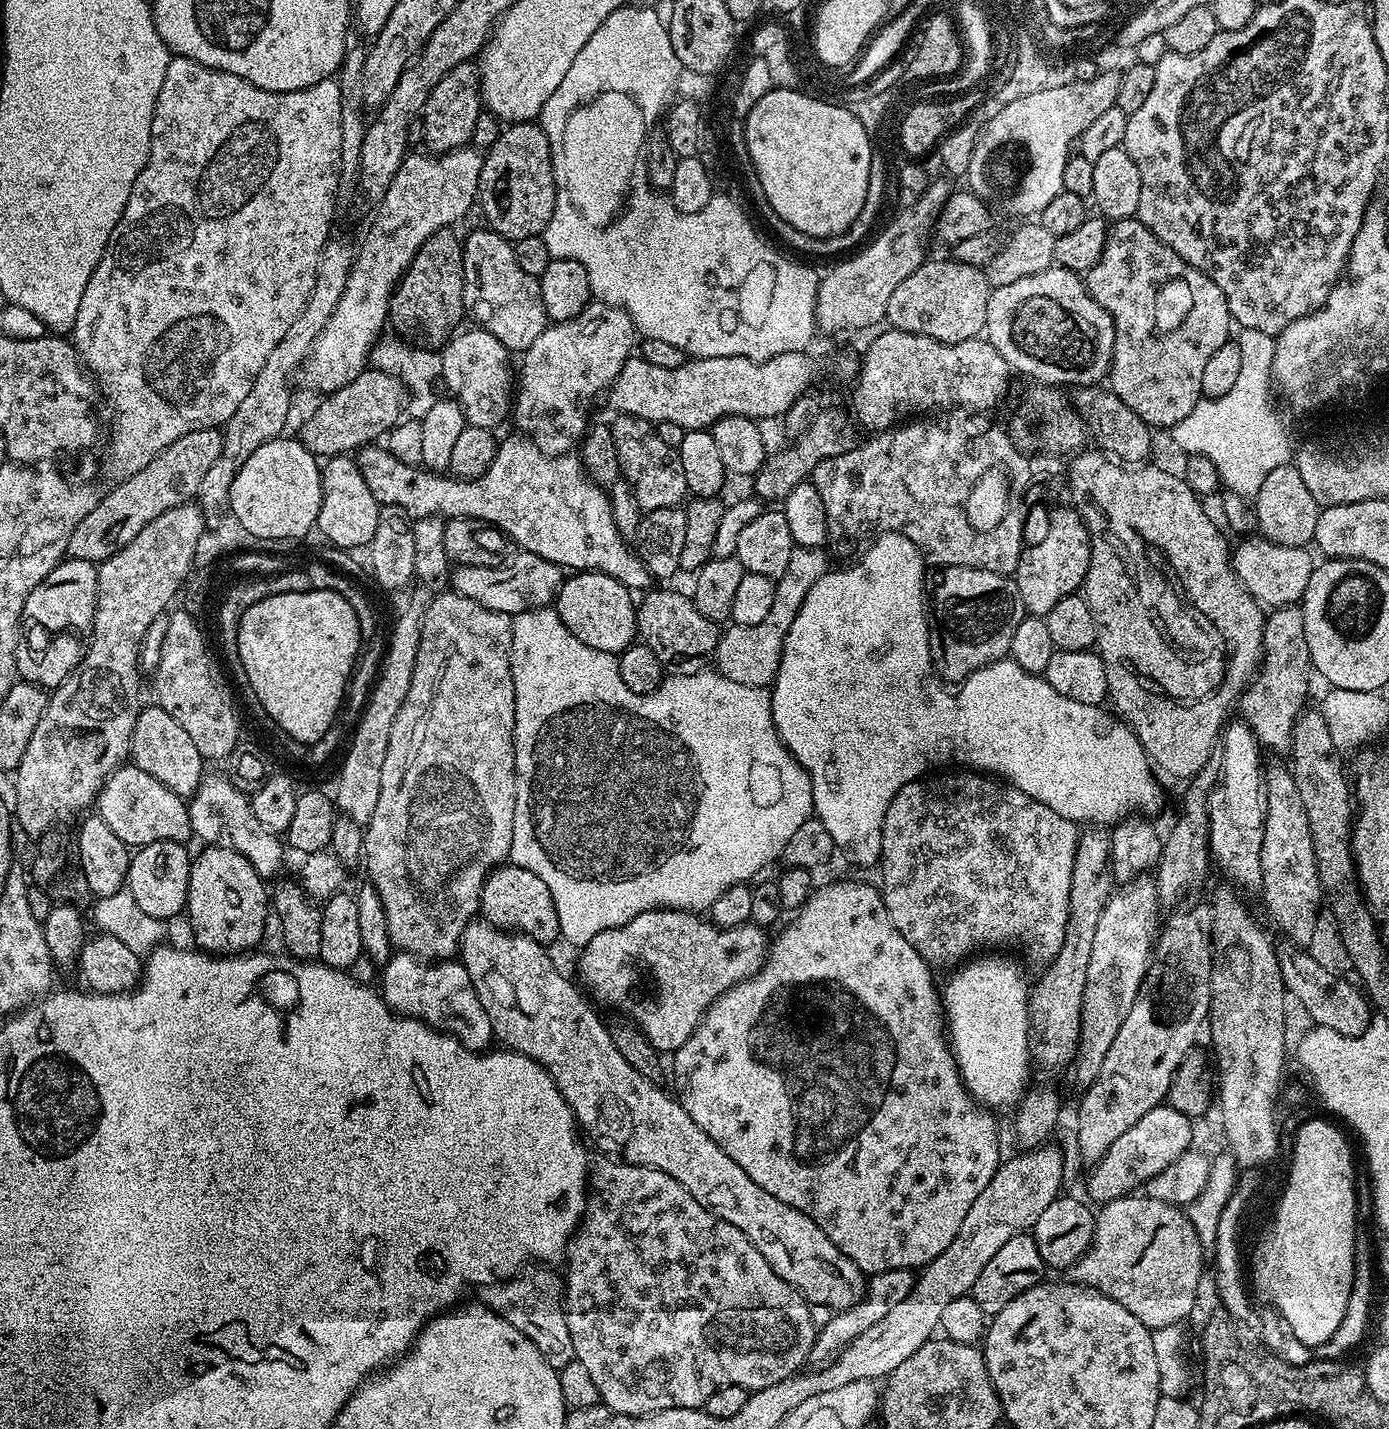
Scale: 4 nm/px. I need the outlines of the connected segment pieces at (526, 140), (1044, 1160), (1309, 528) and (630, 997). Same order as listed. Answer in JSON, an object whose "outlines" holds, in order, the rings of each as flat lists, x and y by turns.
{"outlines":[[[539,123,508,124,494,142,483,153,482,174,480,175,480,191,478,208,484,211,487,227,510,242,539,236,544,233,556,205,556,175,552,169,552,151,547,134,540,129]],[[1041,1146,1021,1151,1021,1156,1013,1160,1005,1159,994,1178,990,1178,990,1186,978,1194,974,1206,970,1206,970,1214,958,1230,958,1234,929,1264,925,1264,912,1293,894,1310,890,1310,892,1318,902,1318,902,1336,927,1336,931,1339,939,1329,942,1309,954,1302,954,1298,967,1296,971,1293,978,1274,982,1274,982,1266,1006,1246,1012,1236,1019,1236,1061,1195,1060,1183,1064,1180,1064,1160,1060,1152,1051,1146]],[[1286,463,1280,464,1278,470,1270,470,1266,482,1262,482,1262,486,1256,491,1254,507,1259,531,1265,539,1284,547,1298,548,1315,541,1321,505,1317,504,1310,490,1306,490,1306,482,1302,482,1299,467]],[[655,908,649,912,638,914,638,918,634,918,630,922,626,922,617,928,607,928,602,930,602,934,594,934,594,938,590,938,588,944,583,945,580,956,580,976,584,979,583,987,593,992,598,999,606,1004,617,1004,619,1011,625,1017,634,1018,634,1023,640,1031,643,1032,649,1043,656,1048,661,1054,675,1053,677,1048,681,1048,690,1038,690,1034,694,1034,694,1030,699,1026,700,1021,704,1019,704,1013,711,1008,713,1002,723,996,724,993,730,991,736,984,741,984,744,980,749,980,753,974,758,972,766,959,766,940,764,944,765,929,761,925,751,922,734,926,733,928,720,928,712,923,708,918,695,912,685,912,682,908]]]}

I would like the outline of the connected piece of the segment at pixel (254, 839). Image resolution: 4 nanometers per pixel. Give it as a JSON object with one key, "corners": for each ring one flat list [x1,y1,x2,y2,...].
{"corners":[[205,775,198,790,187,801,187,805,192,823,192,835,197,841,205,840,203,843,208,846,233,848,235,852,242,854,242,858,246,858,246,862,250,862,250,866,254,866,259,876,276,878,281,875,280,863,284,860,284,852,286,853,281,837,275,832,261,829,258,818,254,818,249,797,239,792,230,783,227,775]]}

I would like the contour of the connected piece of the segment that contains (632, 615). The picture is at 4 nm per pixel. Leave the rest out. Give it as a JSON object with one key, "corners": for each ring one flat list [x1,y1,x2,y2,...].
{"corners":[[580,570,569,575,556,593,554,607,566,630,594,650,619,654,626,651,638,636,637,605,632,604,633,593,622,582,604,572]]}

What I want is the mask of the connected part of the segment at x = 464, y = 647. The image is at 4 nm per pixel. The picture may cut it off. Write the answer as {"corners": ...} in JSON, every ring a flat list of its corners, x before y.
{"corners":[[441,590,430,602,430,606,424,615,424,621,420,627,420,641,418,642,418,656,414,662,414,674,410,678,410,688,398,714,394,718,394,726,390,726,390,742,386,746,386,762,382,762,382,790,378,790,378,806,374,810,374,818,366,825,364,834,364,850,362,853,363,867,368,867,367,879,376,888,385,908,386,922,388,923,389,938,391,947,402,952,411,952,412,955,421,957,429,962,439,962,447,960,457,955,460,946,460,937,464,928,474,920,480,911,480,891,484,885,484,879,488,877,493,868,503,865,509,859,508,851,512,845,512,831,514,830,514,802,516,801,516,747,512,741,514,734,514,682,512,681,512,663,508,655,512,649,512,617,505,612,495,612,478,602,474,598,466,598,462,594,451,590]]}

